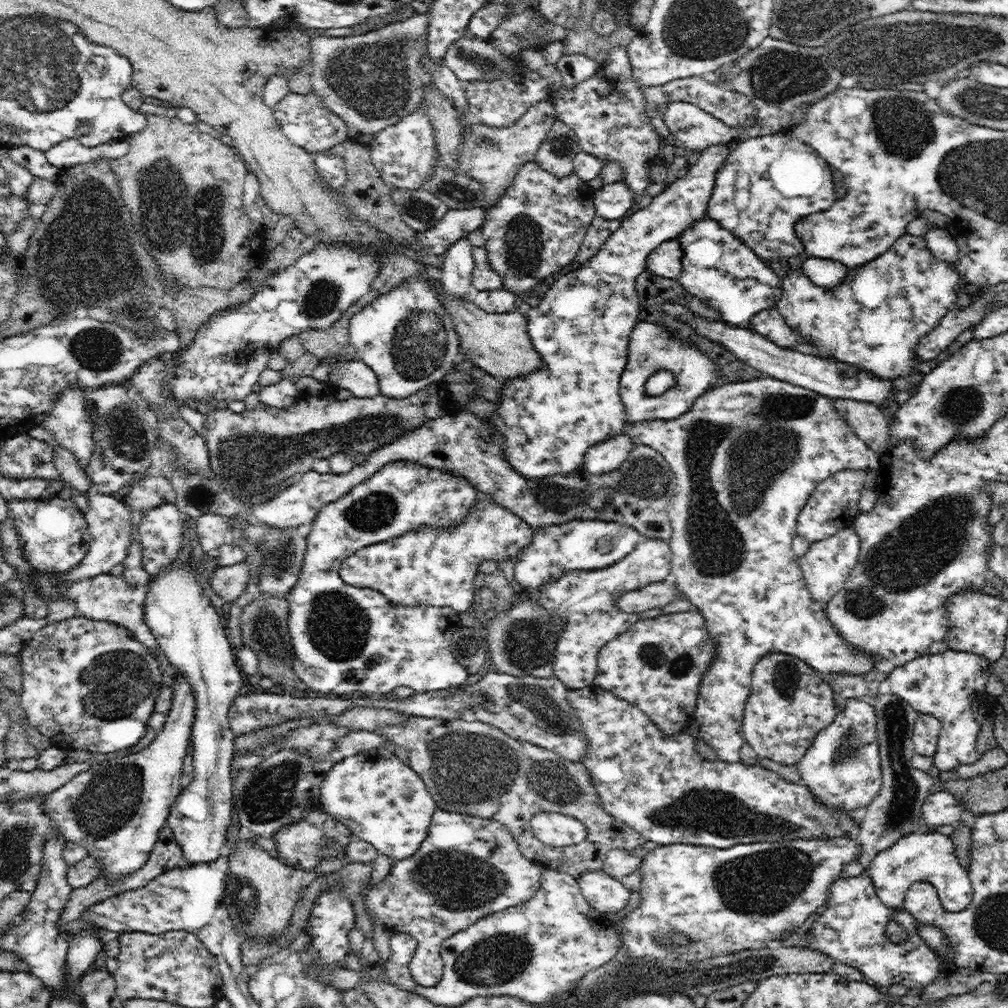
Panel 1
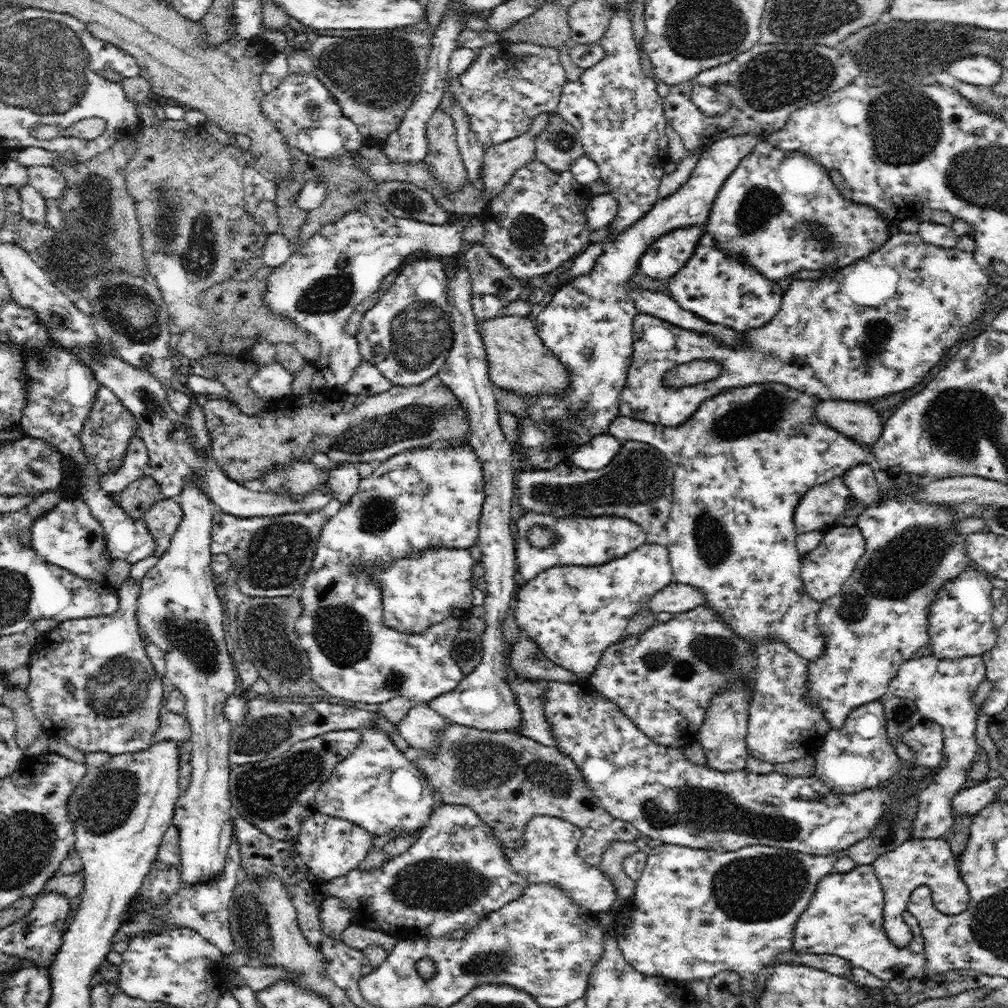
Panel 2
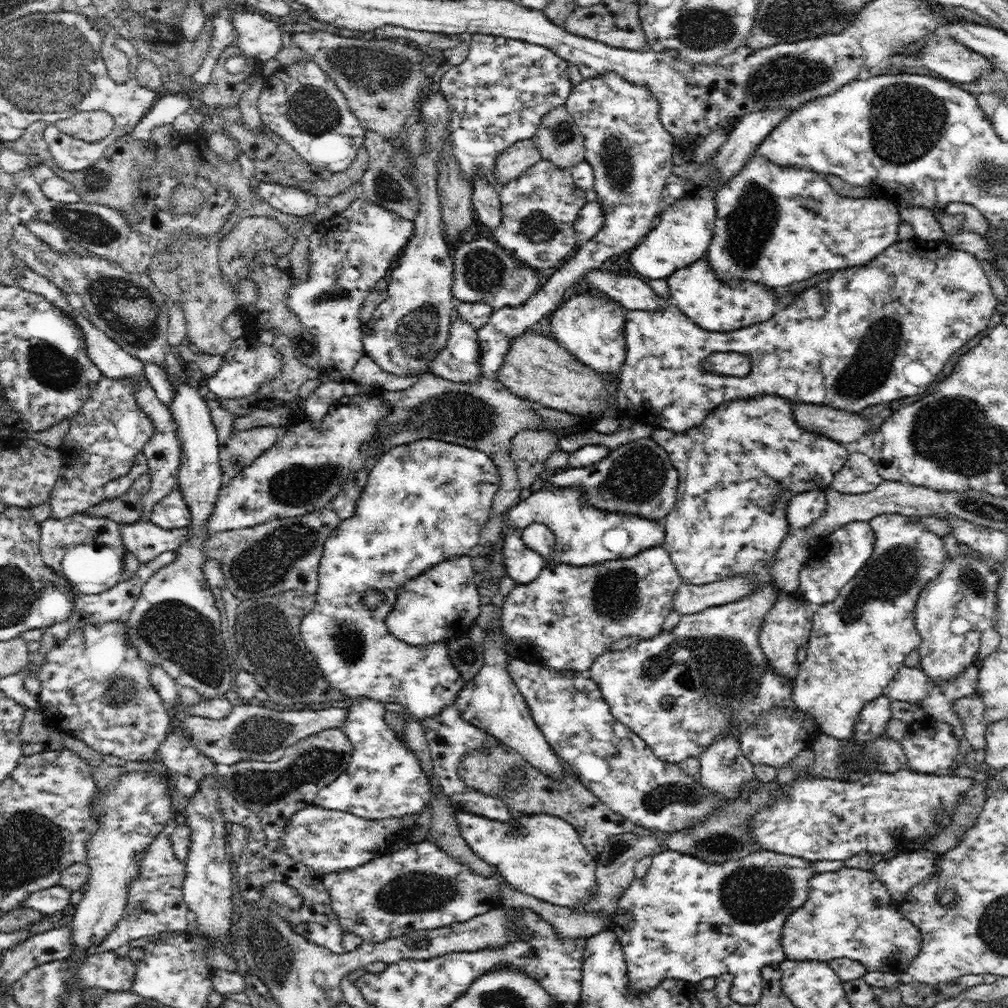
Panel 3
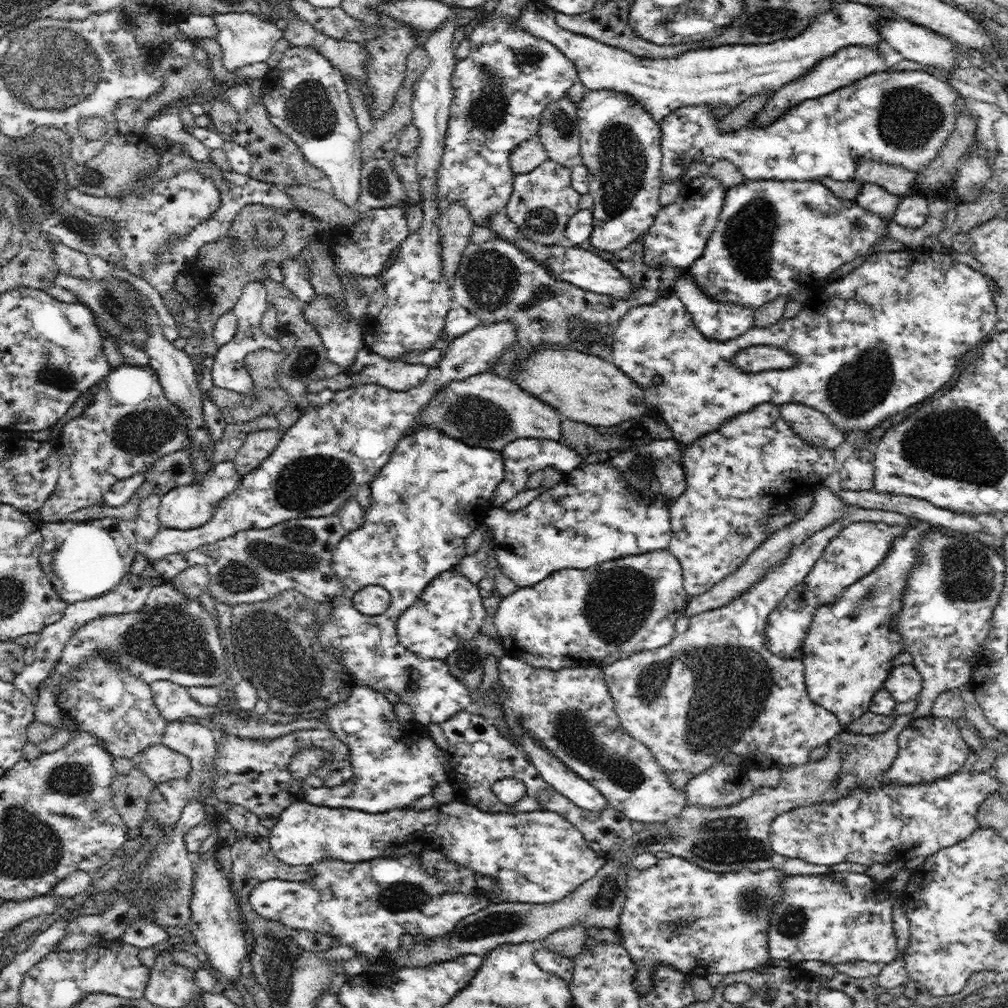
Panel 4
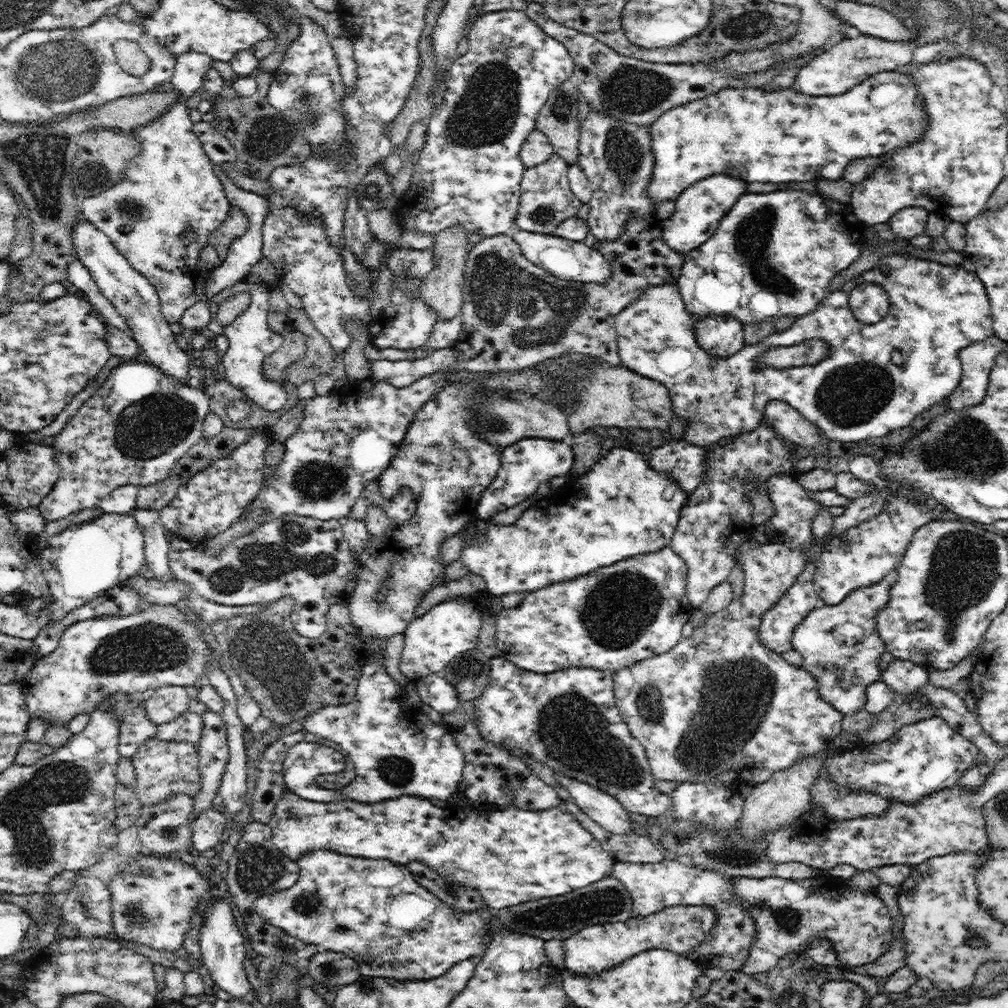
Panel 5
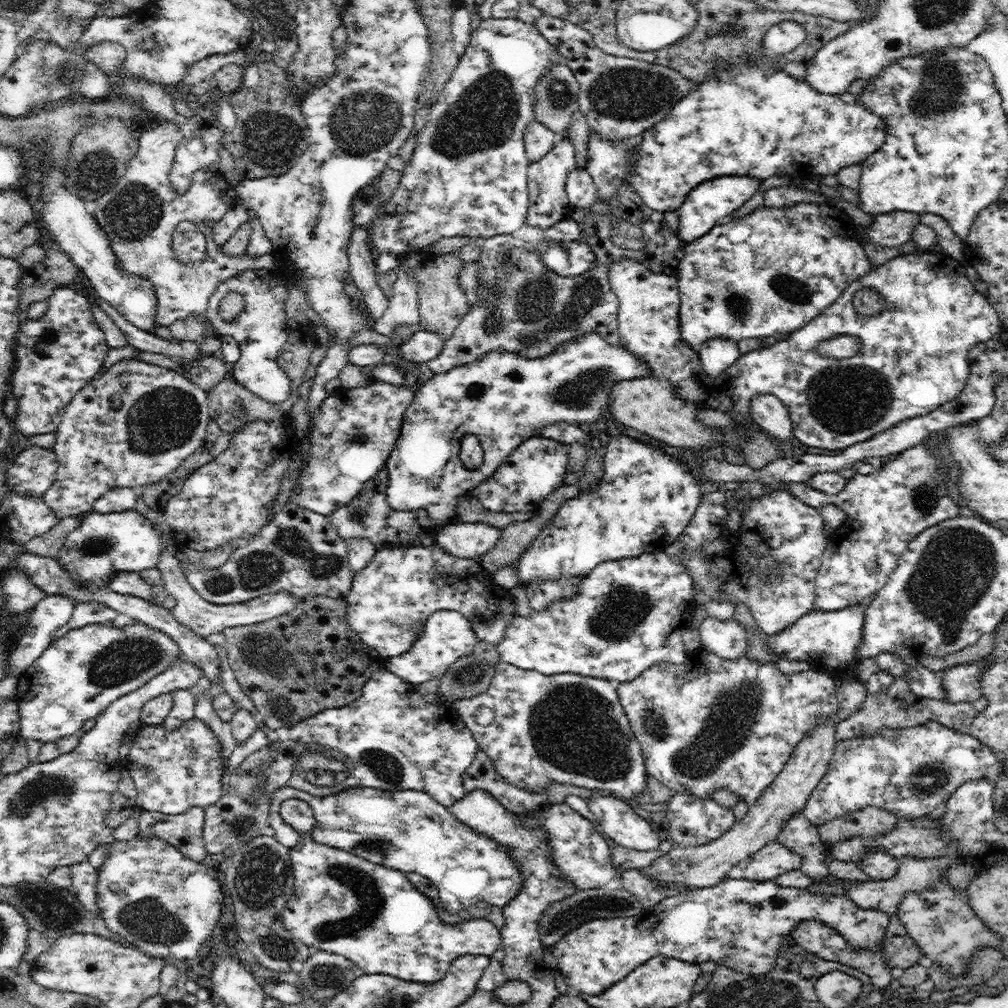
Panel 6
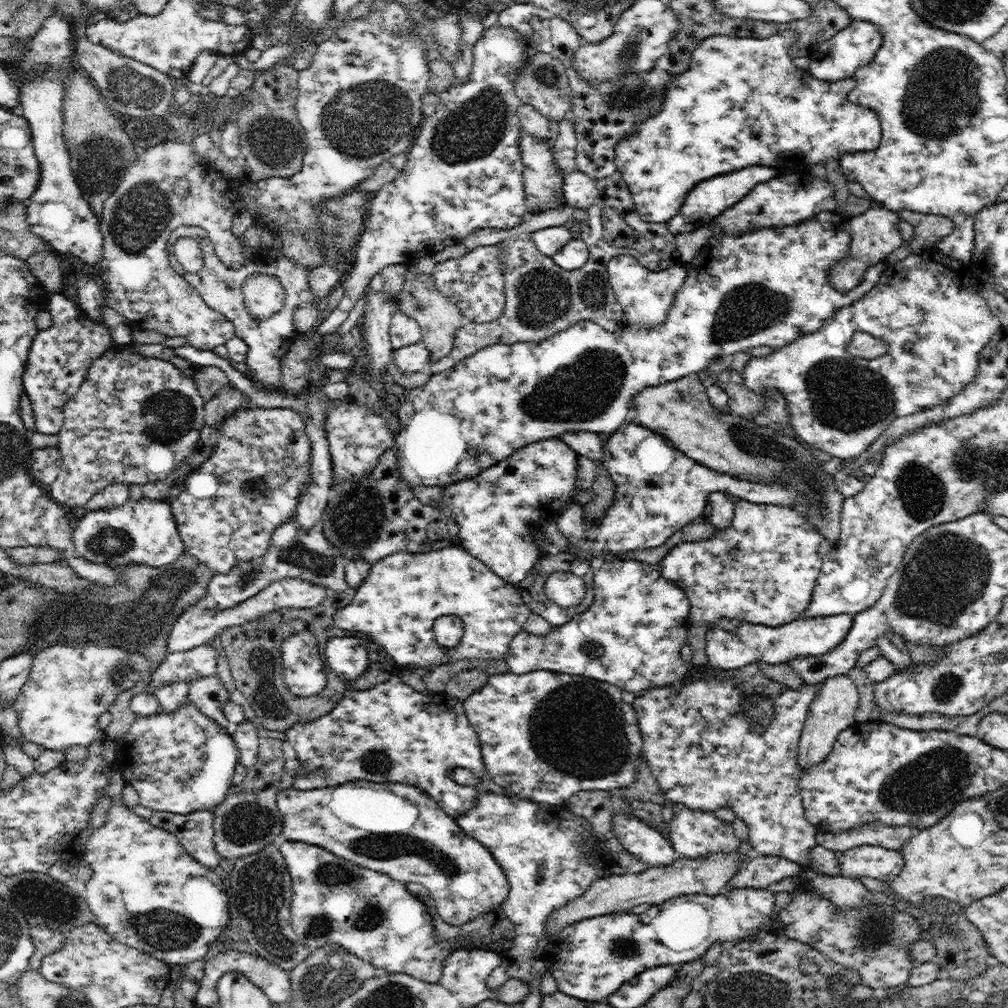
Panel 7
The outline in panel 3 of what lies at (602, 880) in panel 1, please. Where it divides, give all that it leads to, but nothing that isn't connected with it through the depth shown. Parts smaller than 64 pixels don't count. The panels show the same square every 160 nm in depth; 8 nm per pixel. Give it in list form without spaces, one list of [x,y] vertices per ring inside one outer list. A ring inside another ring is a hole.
[[[456,810],[454,818],[468,846],[516,890],[574,910],[596,894],[597,859],[588,853],[575,826],[567,820],[542,813],[524,814],[516,823],[500,822],[460,810]]]

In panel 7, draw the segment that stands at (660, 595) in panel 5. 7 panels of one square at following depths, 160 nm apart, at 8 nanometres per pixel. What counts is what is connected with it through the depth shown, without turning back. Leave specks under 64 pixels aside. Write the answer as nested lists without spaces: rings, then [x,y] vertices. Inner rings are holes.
[[[614,558],[613,560],[605,560],[601,568],[594,573],[593,581],[593,593],[595,594],[595,597],[592,606],[590,606],[588,610],[578,613],[574,619],[571,619],[563,626],[552,627],[552,631],[546,636],[534,636],[534,634],[528,634],[528,632],[522,630],[512,638],[508,655],[505,657],[509,671],[514,674],[526,674],[527,672],[534,671],[552,671],[581,675],[612,684],[613,686],[618,686],[621,690],[635,694],[635,696],[640,696],[640,694],[648,691],[650,688],[674,687],[682,684],[687,674],[690,672],[691,667],[694,666],[692,663],[684,663],[681,656],[682,647],[687,643],[688,626],[690,626],[688,616],[691,606],[688,595],[675,582],[666,580],[660,574],[658,564],[646,564],[645,562],[632,559],[619,560]]]

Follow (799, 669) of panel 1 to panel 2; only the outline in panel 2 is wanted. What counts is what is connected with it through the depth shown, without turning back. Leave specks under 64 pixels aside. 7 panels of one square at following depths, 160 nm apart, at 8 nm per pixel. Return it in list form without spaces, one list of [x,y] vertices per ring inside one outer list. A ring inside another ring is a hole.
[[[764,640],[754,652],[755,688],[751,690],[745,738],[749,755],[772,764],[814,755],[831,728],[823,712],[807,696],[808,662],[780,640]]]

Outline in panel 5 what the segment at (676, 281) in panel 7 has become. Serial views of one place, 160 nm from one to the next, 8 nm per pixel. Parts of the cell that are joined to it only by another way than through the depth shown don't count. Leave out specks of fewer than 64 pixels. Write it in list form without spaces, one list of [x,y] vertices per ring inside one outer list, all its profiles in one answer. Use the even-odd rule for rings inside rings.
[[[888,254],[888,256],[882,256],[879,264],[883,265],[883,268],[879,270],[870,270],[864,272],[858,278],[854,278],[852,281],[846,282],[844,286],[838,288],[838,290],[831,291],[816,308],[814,312],[810,314],[804,314],[797,318],[792,325],[785,331],[774,332],[766,338],[760,340],[756,344],[745,344],[744,348],[741,348],[728,358],[716,358],[710,356],[695,339],[695,322],[691,319],[691,314],[686,310],[683,298],[679,293],[677,285],[673,284],[661,284],[658,286],[646,287],[643,293],[639,296],[639,299],[633,300],[622,312],[619,312],[615,318],[615,329],[617,330],[617,345],[618,353],[620,353],[621,365],[634,371],[645,378],[657,380],[666,386],[668,389],[668,395],[672,399],[672,409],[676,417],[685,420],[687,422],[687,429],[684,433],[684,439],[690,441],[690,443],[710,448],[710,446],[716,445],[717,441],[722,437],[736,437],[744,434],[744,432],[750,432],[750,430],[756,430],[756,427],[763,420],[765,414],[765,408],[768,402],[771,400],[783,400],[790,406],[793,406],[804,416],[804,419],[808,419],[814,423],[818,430],[826,437],[833,441],[840,441],[842,443],[850,444],[868,438],[880,436],[886,436],[890,434],[892,430],[898,430],[904,428],[904,426],[910,426],[912,420],[922,414],[924,410],[929,410],[930,406],[944,400],[955,388],[958,388],[961,378],[961,362],[959,352],[962,348],[967,347],[969,344],[986,340],[988,336],[994,335],[993,329],[993,316],[991,313],[991,306],[988,300],[988,295],[985,289],[985,284],[980,281],[976,272],[968,272],[965,270],[963,264],[959,265],[944,265],[936,261],[929,261],[927,259],[920,259],[912,254]],[[862,283],[878,283],[884,287],[884,290],[888,293],[890,308],[886,318],[882,318],[880,322],[874,324],[861,323],[856,320],[852,309],[849,307],[849,296],[853,288],[856,285]],[[808,338],[822,339],[824,343],[828,343],[828,356],[824,360],[818,360],[818,362],[808,366],[791,366],[790,368],[777,369],[774,367],[766,367],[766,365],[758,365],[756,360],[760,354],[768,352],[770,348],[776,347],[791,347],[804,343]]]

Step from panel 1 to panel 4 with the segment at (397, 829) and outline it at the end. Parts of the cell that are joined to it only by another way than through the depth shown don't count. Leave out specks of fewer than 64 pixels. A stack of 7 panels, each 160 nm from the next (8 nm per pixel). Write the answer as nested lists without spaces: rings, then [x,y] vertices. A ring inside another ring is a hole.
[[[355,684],[352,695],[342,704],[329,708],[325,714],[324,726],[332,730],[350,750],[353,774],[340,786],[304,787],[306,802],[374,814],[409,807],[414,800],[432,794],[442,780],[447,780],[451,770],[448,755],[434,743],[428,726],[416,722],[414,718],[406,722],[398,720],[394,705],[382,692]]]

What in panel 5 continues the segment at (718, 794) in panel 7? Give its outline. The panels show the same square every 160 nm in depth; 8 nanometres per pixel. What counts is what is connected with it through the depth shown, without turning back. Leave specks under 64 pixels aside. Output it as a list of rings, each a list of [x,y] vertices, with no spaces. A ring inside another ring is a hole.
[[[812,538],[812,546],[808,550],[798,550],[797,548],[788,548],[778,540],[778,542],[768,542],[761,544],[754,539],[745,540],[737,550],[737,562],[742,565],[745,574],[745,584],[743,595],[740,598],[732,599],[732,602],[724,610],[712,613],[707,616],[707,621],[702,627],[694,628],[694,633],[690,638],[681,638],[672,648],[672,651],[662,655],[652,656],[650,659],[640,660],[639,663],[620,668],[618,672],[613,673],[613,688],[615,703],[617,704],[620,716],[628,725],[632,736],[640,741],[645,749],[647,761],[651,766],[653,777],[658,780],[667,780],[668,782],[708,782],[714,780],[717,774],[721,772],[735,772],[737,776],[744,778],[744,782],[750,782],[751,786],[760,784],[769,780],[775,772],[784,771],[792,768],[795,762],[802,758],[818,755],[823,751],[829,742],[832,742],[836,735],[842,730],[843,714],[832,707],[830,703],[820,698],[820,692],[817,688],[816,680],[811,676],[803,666],[794,666],[776,652],[769,650],[762,644],[759,636],[760,621],[764,612],[774,606],[777,600],[790,588],[798,578],[798,575],[804,570],[804,565],[808,561],[816,561],[820,558],[824,542],[830,540],[826,538]]]

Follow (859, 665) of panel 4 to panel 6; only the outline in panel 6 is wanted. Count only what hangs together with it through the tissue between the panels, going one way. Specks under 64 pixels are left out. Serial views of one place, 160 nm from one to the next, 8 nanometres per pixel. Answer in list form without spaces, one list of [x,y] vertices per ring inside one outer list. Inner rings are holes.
[[[863,602],[836,611],[814,608],[780,634],[766,637],[766,643],[770,652],[778,656],[780,661],[807,660],[810,668],[830,673],[836,682],[857,679],[856,669],[861,661],[858,648],[864,636],[864,618]]]

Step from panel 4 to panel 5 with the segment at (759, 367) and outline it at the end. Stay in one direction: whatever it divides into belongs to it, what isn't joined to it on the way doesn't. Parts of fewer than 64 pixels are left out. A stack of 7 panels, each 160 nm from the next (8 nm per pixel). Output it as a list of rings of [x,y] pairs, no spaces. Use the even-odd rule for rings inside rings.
[[[808,338],[804,343],[791,347],[770,348],[768,352],[760,354],[756,363],[777,369],[791,366],[808,366],[824,360],[828,356],[828,343],[822,339]]]

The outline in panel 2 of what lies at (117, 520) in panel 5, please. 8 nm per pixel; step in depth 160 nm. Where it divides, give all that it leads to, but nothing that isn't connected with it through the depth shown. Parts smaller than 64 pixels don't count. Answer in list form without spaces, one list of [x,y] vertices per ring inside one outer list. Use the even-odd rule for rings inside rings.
[[[64,496],[30,526],[32,549],[52,567],[62,567],[76,576],[100,583],[107,581],[111,561],[102,525],[92,516],[83,498]]]

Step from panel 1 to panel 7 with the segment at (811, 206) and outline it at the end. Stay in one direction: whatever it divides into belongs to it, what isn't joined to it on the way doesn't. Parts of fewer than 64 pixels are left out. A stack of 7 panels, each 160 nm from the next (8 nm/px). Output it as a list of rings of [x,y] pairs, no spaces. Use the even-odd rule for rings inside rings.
[[[820,212],[808,220],[802,220],[800,224],[788,224],[788,226],[778,226],[776,228],[760,228],[760,230],[748,230],[740,236],[731,234],[713,234],[708,238],[706,244],[696,252],[692,261],[685,264],[688,277],[684,284],[675,294],[674,302],[668,311],[666,320],[657,327],[626,327],[617,332],[608,332],[604,327],[596,324],[592,320],[579,320],[576,324],[566,328],[566,330],[557,332],[555,335],[544,338],[540,342],[523,342],[514,344],[496,343],[482,348],[461,360],[458,364],[443,370],[439,373],[431,374],[428,382],[424,386],[419,386],[407,390],[405,393],[405,402],[399,404],[395,413],[399,420],[399,428],[394,434],[396,443],[396,455],[398,455],[398,465],[400,465],[400,479],[404,487],[410,487],[414,490],[416,487],[439,486],[447,487],[457,483],[462,479],[471,479],[479,471],[486,470],[501,460],[508,458],[515,450],[524,445],[535,443],[552,437],[559,437],[564,432],[603,432],[609,435],[614,434],[621,426],[626,424],[632,413],[632,400],[634,396],[646,387],[655,387],[659,384],[672,383],[680,378],[686,377],[692,373],[701,374],[704,368],[716,358],[720,360],[733,360],[736,352],[750,351],[756,346],[770,346],[770,348],[782,348],[796,340],[800,334],[816,332],[824,324],[824,320],[830,318],[836,310],[850,306],[862,296],[866,296],[868,290],[872,290],[876,283],[880,281],[881,275],[886,268],[887,263],[880,261],[866,272],[865,280],[852,288],[850,292],[840,292],[836,290],[830,282],[832,265],[837,263],[838,259],[847,256],[851,245],[851,236],[849,233],[850,216],[836,212]]]

